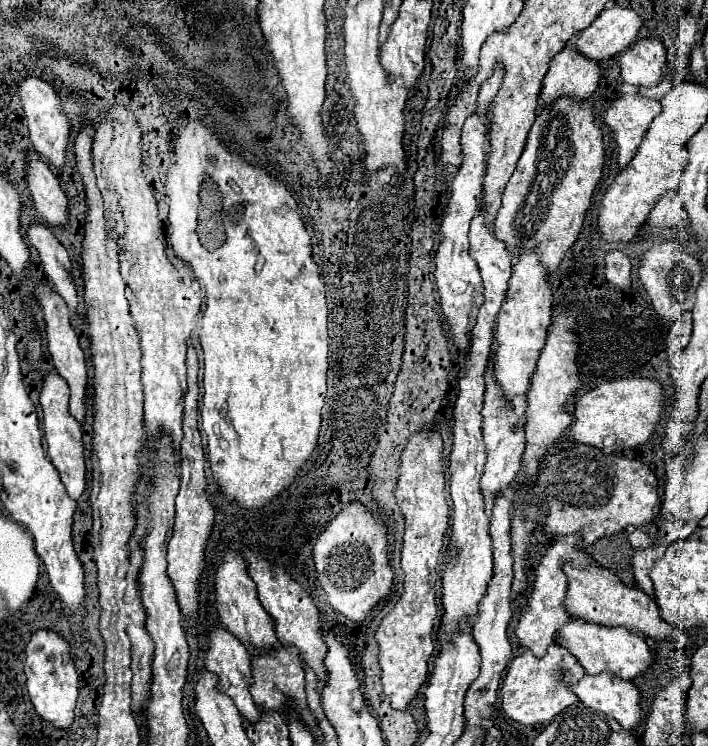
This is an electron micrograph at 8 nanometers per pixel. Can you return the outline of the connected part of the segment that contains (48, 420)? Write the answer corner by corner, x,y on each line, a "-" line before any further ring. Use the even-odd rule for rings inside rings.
54,370
48,372
40,386
40,406
42,406
42,426
44,426
44,440
48,444
48,458
60,474
60,480
70,498
80,498
86,490
86,464
84,464
84,446
82,446
82,428
80,422
70,414
68,400
70,390
64,378
60,378

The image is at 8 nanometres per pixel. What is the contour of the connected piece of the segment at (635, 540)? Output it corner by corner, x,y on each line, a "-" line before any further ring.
632,530
632,532
628,534
628,542
630,542
634,548
642,548
642,546
646,546
646,544
650,542
650,536
648,536
646,532
642,532
642,530

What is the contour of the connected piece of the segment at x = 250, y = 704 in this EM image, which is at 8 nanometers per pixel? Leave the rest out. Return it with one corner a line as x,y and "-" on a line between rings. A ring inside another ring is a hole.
220,624
212,626
210,632
206,634
206,638
208,638
208,650
206,650
206,658
204,658
206,670
218,674
218,678
220,678
218,688
234,700
234,704
240,710
240,714
248,722
256,722
260,718
260,714
258,714
258,708
256,708
256,704
254,704
254,700
250,696
250,690
248,690
250,684
252,684
252,670
250,670
250,652
248,652
248,648
234,634
230,634
226,628
222,628

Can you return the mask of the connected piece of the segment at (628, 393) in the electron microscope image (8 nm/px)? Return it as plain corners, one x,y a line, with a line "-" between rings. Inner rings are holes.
648,378
610,380
574,400
574,420
570,424
570,432
578,444
596,446
604,454
614,454
648,442
664,414
662,384

